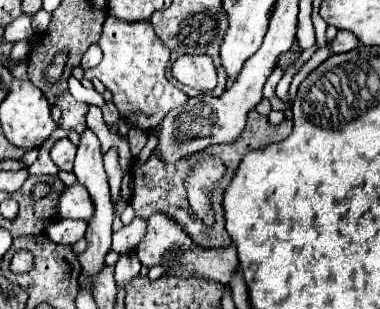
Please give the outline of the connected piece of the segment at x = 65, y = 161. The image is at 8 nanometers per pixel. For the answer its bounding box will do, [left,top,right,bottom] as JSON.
[50,138,76,172]

